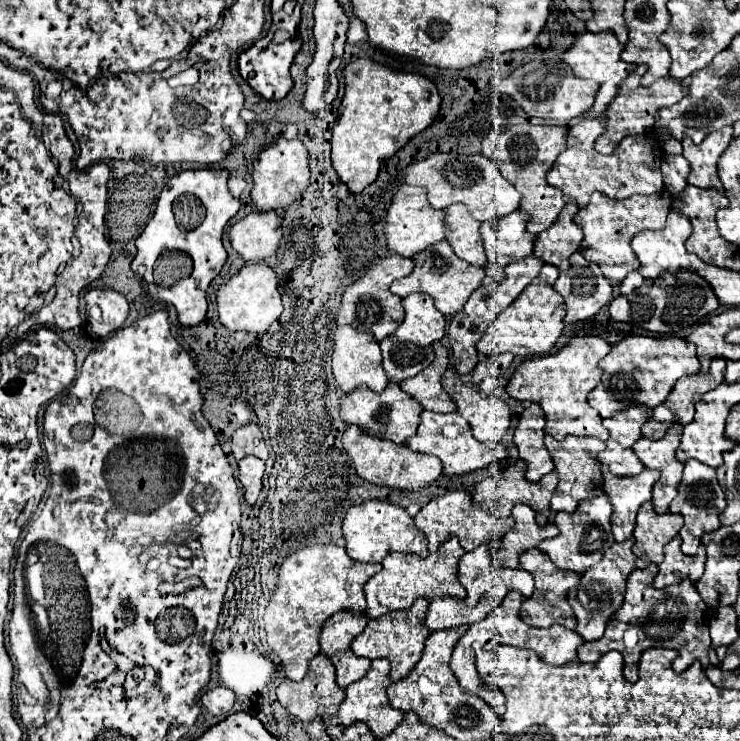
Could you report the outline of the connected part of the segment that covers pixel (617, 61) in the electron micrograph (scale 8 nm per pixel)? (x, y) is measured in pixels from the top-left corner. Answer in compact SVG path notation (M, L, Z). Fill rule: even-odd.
M583 33L577 37L571 49L565 51L563 61L571 65L573 73L583 79L593 79L599 85L613 81L621 85L633 71L635 65L621 59L623 45L617 41L615 33Z

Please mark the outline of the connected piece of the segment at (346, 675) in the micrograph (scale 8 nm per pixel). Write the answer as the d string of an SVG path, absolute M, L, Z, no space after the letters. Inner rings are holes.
M351 609L335 613L323 623L323 631L319 637L321 651L335 665L337 685L343 689L349 687L353 681L359 681L363 675L367 675L371 667L369 659L357 657L351 651L351 641L365 629L365 625L367 625L365 613L351 613Z

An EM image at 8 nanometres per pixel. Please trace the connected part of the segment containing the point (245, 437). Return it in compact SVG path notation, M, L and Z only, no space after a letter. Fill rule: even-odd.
M255 423L243 425L233 433L233 447L231 447L231 455L235 459L243 459L247 455L255 455L259 459L267 459L267 447L265 441L261 437L261 431Z

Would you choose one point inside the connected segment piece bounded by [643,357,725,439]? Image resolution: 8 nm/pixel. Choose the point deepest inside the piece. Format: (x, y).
(679, 407)

